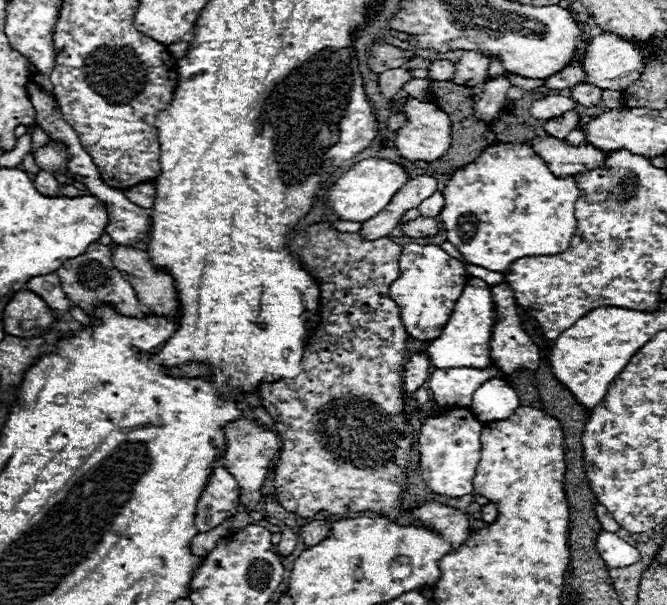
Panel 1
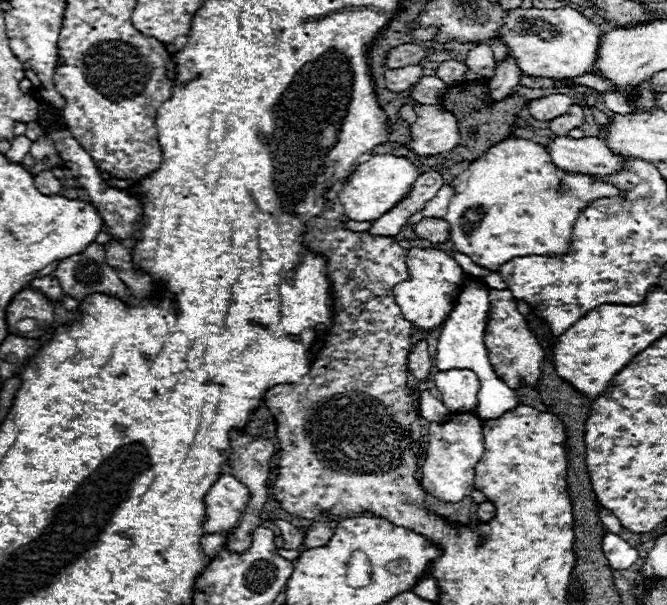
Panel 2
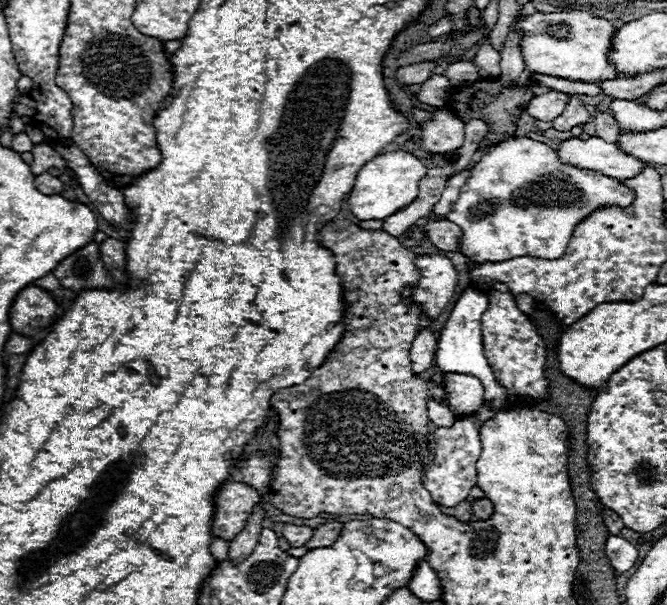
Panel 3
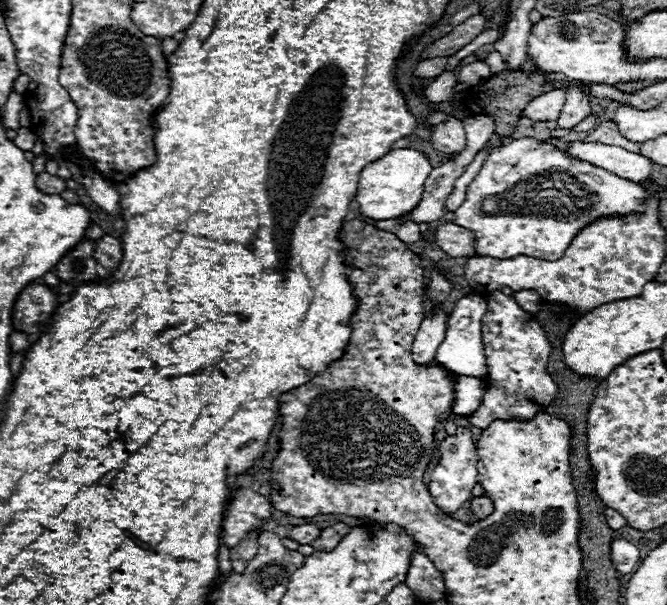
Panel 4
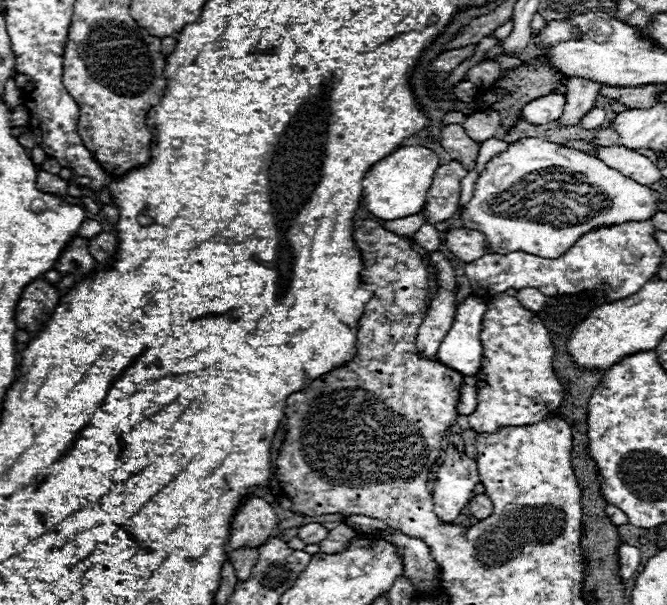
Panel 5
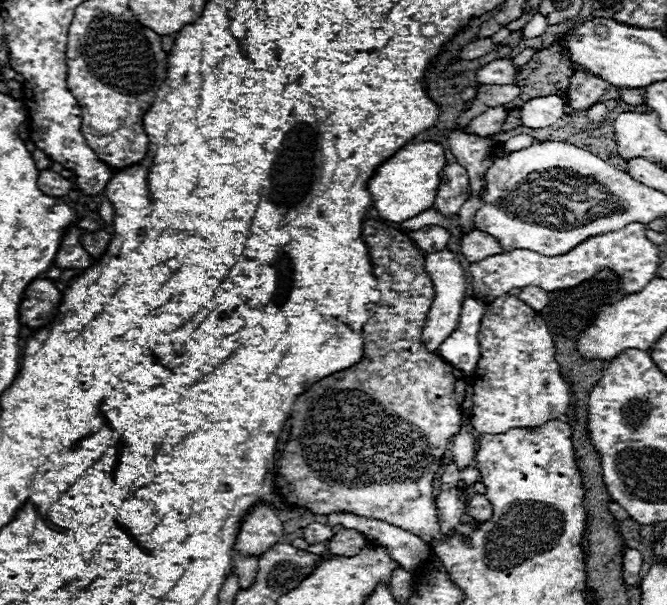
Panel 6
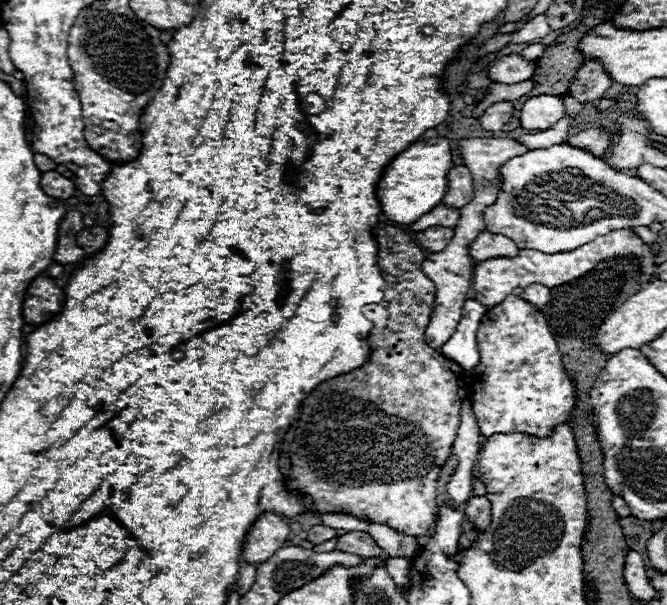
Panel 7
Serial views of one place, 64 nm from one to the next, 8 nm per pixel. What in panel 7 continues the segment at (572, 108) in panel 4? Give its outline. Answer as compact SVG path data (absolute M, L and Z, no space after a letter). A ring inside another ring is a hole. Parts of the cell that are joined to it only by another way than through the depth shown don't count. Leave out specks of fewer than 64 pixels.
M586 60L580 72L572 78L572 84L568 86L568 94L578 102L592 102L604 96L610 84L612 84L612 78L604 70L604 66L600 62Z

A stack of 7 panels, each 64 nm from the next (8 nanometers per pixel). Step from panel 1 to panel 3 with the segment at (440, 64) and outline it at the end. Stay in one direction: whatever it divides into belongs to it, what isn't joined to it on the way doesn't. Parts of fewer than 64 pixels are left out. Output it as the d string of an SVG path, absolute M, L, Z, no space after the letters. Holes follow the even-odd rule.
M456 62L456 64L450 64L450 68L444 72L450 80L452 86L460 86L464 82L478 82L480 80L480 72L478 72L478 66L472 64L472 62Z

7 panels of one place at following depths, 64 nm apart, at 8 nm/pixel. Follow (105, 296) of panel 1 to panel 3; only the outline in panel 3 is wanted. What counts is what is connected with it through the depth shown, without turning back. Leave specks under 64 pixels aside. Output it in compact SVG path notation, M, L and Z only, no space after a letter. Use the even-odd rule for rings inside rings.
M90 242L84 248L76 250L74 254L66 256L52 270L52 274L60 280L64 288L70 288L74 292L94 288L114 288L114 280L110 278L100 260L96 242Z

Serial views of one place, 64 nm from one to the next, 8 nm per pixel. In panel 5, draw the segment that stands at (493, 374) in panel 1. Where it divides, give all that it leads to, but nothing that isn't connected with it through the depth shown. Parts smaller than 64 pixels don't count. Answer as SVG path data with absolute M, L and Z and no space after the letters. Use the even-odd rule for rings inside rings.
M466 376L462 390L460 390L460 404L458 404L458 412L468 416L476 410L476 380L474 376Z

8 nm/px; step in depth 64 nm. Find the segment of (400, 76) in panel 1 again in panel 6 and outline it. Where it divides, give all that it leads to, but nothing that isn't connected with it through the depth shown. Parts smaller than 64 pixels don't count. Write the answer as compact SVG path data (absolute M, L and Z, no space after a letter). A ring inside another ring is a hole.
M482 38L482 40L474 42L474 44L468 44L458 56L460 56L462 60L474 60L474 58L480 58L480 56L492 52L492 50L494 50L492 38Z

